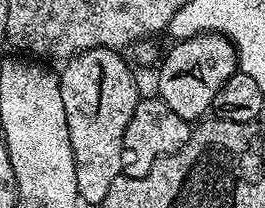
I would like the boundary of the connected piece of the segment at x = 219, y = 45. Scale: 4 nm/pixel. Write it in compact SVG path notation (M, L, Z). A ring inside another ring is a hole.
M199 33L197 37L176 41L173 46L159 62L155 92L174 115L182 115L182 119L196 123L211 110L214 95L222 91L226 79L237 73L236 46L218 33Z

